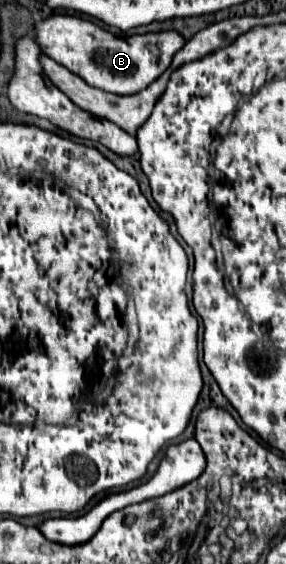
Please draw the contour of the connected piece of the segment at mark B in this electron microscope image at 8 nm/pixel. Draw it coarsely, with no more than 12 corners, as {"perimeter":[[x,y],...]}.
{"perimeter":[[79,16],[39,22],[49,58],[135,94],[185,44],[175,30],[117,38]]}

